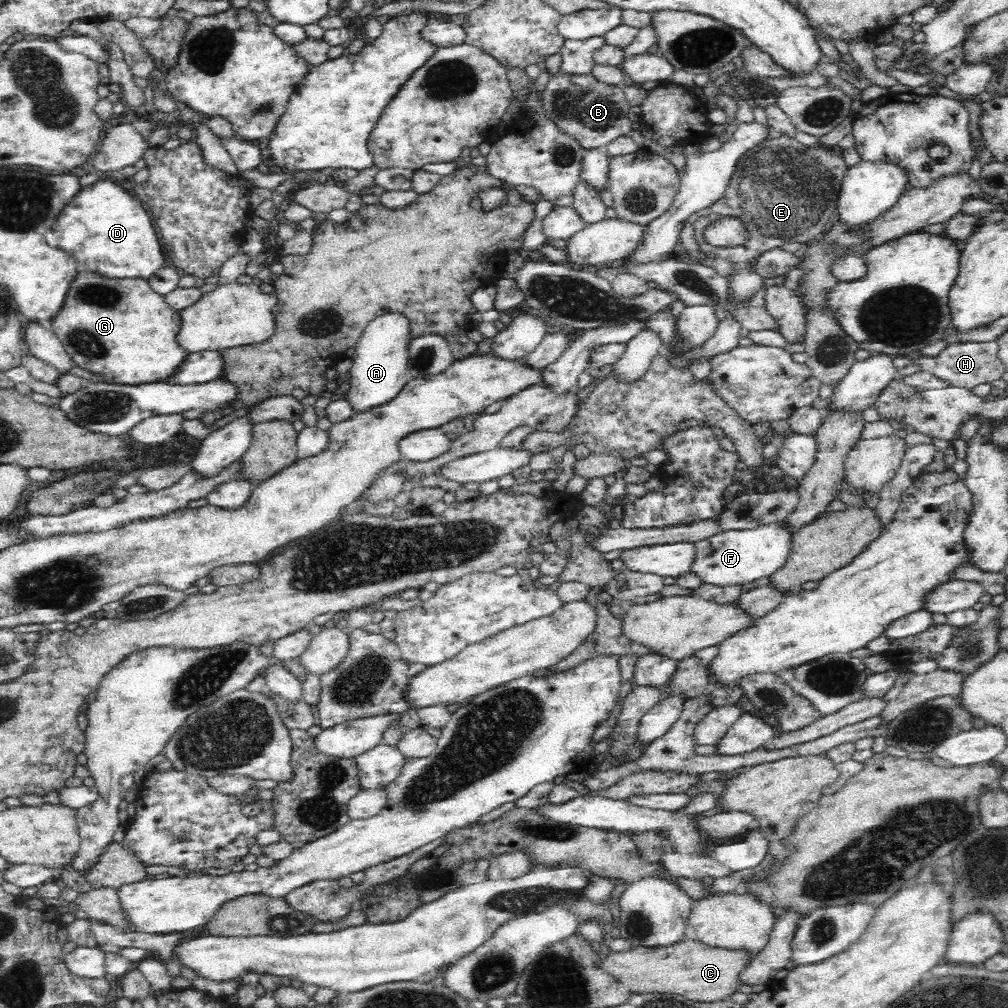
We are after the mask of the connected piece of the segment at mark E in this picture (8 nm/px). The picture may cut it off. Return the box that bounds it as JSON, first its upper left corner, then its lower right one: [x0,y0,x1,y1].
[693,136,851,310]

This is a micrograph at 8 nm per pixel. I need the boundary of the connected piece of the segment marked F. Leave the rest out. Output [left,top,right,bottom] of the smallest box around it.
[692,517,794,586]

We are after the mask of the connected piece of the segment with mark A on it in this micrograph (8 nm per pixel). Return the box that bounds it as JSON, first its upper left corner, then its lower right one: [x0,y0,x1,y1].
[346,313,414,412]

